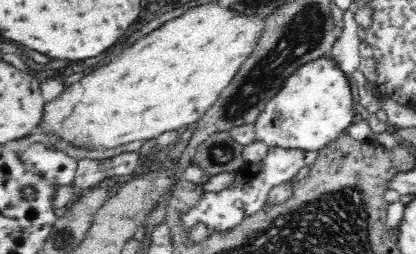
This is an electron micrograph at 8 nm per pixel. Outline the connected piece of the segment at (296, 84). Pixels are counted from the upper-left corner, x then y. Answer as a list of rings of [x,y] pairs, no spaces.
[[[324,54],[296,70],[276,97],[266,104],[254,122],[255,140],[265,142],[269,147],[319,152],[338,140],[352,125],[354,113],[349,75],[342,72],[328,54]]]

